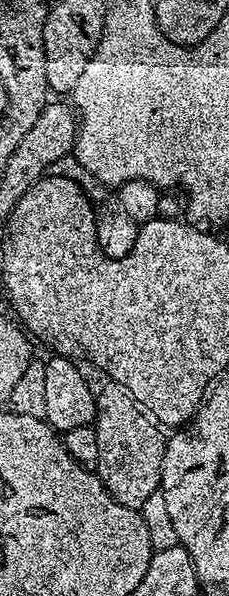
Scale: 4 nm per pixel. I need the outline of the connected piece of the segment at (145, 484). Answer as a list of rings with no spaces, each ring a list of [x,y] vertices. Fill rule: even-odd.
[[[105,381],[96,396],[95,426],[99,437],[99,457],[95,464],[95,473],[117,503],[139,509],[145,499],[161,486],[166,432],[155,416],[135,397],[135,393],[131,393],[131,389]]]

